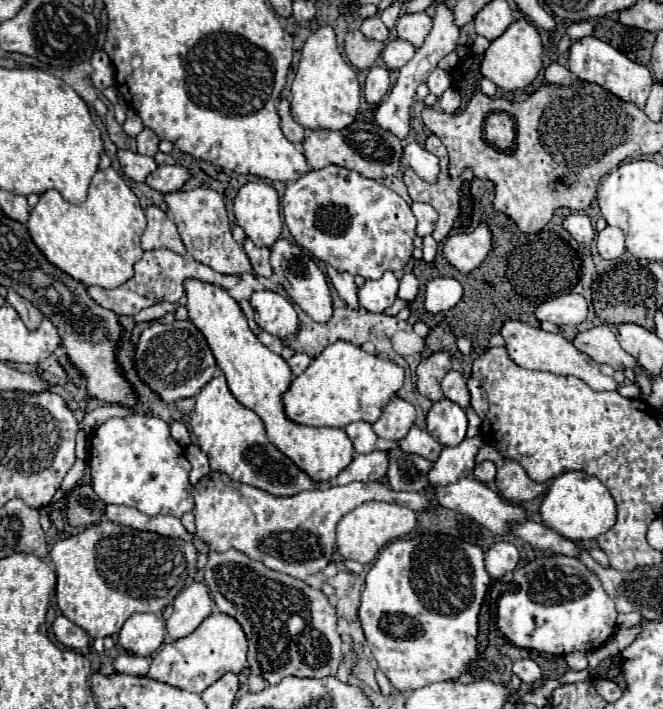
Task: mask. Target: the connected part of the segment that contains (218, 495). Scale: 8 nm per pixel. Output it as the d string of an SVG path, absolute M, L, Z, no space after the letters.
M210 472L194 486L196 536L214 552L236 548L266 568L306 580L322 572L332 560L336 544L336 524L356 506L382 500L406 506L414 512L432 510L432 502L418 492L394 492L382 482L352 482L326 490L308 490L290 498L278 498L254 486L234 482L222 472Z

